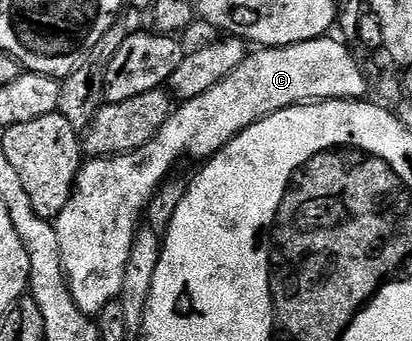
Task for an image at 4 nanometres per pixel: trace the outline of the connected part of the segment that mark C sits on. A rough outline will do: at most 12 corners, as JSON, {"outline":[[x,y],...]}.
{"outline":[[330,38],[251,50],[148,145],[83,162],[53,220],[83,313],[121,296],[150,199],[289,107],[365,96]]}

